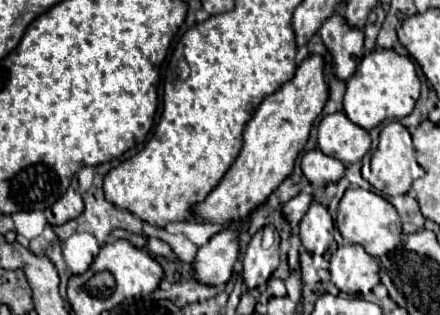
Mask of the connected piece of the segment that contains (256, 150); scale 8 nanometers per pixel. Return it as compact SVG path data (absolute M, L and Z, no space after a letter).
M310 55L298 65L294 77L286 81L276 93L268 95L244 129L244 145L220 185L202 201L192 207L198 221L208 223L232 223L242 221L266 197L278 189L278 185L292 173L298 153L304 149L312 123L322 113L328 99L328 85L324 79L324 59L320 55Z

